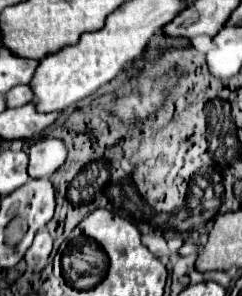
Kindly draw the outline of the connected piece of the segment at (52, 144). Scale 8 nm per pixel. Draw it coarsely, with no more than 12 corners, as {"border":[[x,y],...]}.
{"border":[[60,139],[28,149],[28,175],[48,179],[64,163]]}

